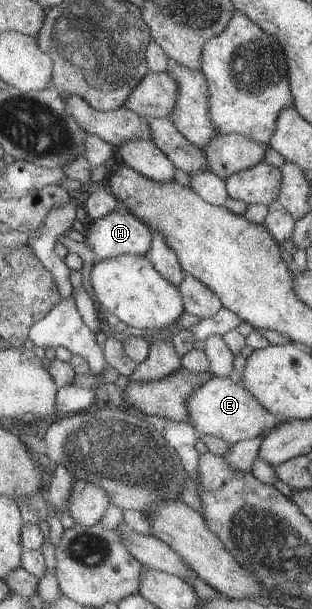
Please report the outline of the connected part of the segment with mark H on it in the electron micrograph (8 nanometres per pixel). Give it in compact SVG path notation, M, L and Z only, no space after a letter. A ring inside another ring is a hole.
M110 212L104 218L88 220L83 236L97 260L120 254L145 256L151 243L151 231L140 218L128 212Z

